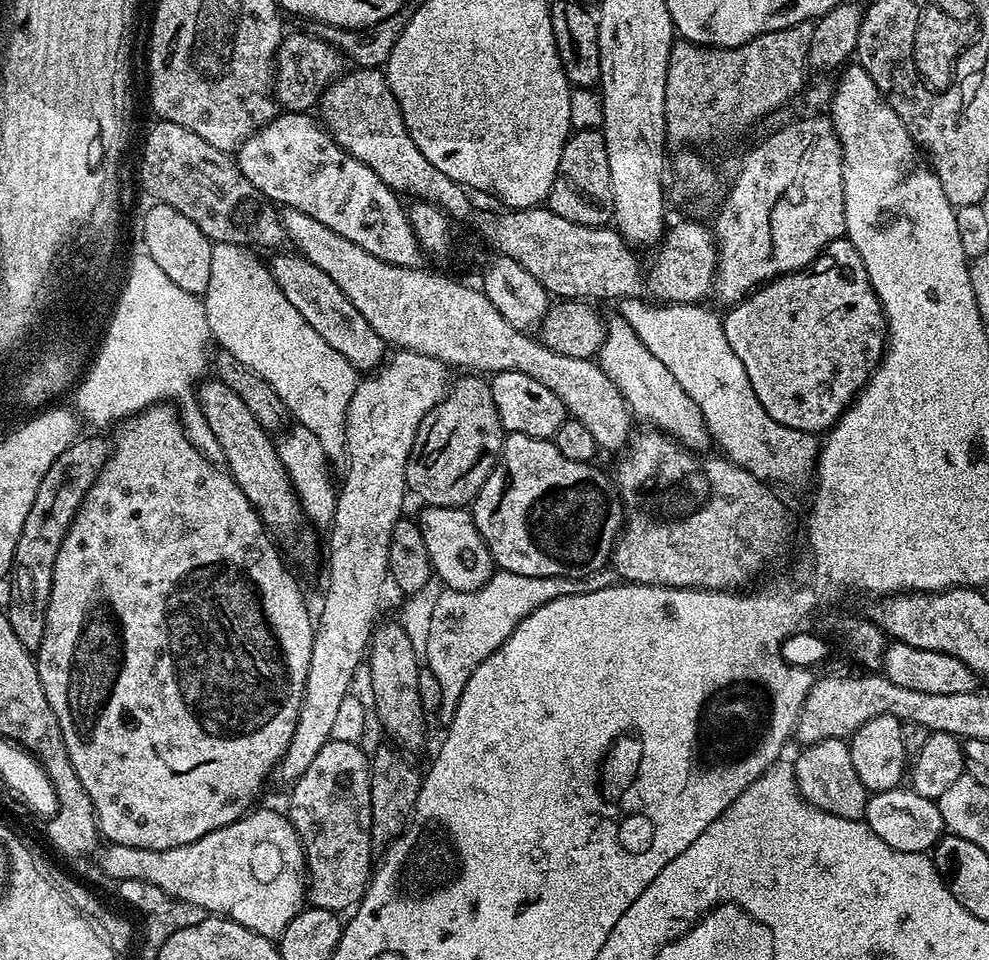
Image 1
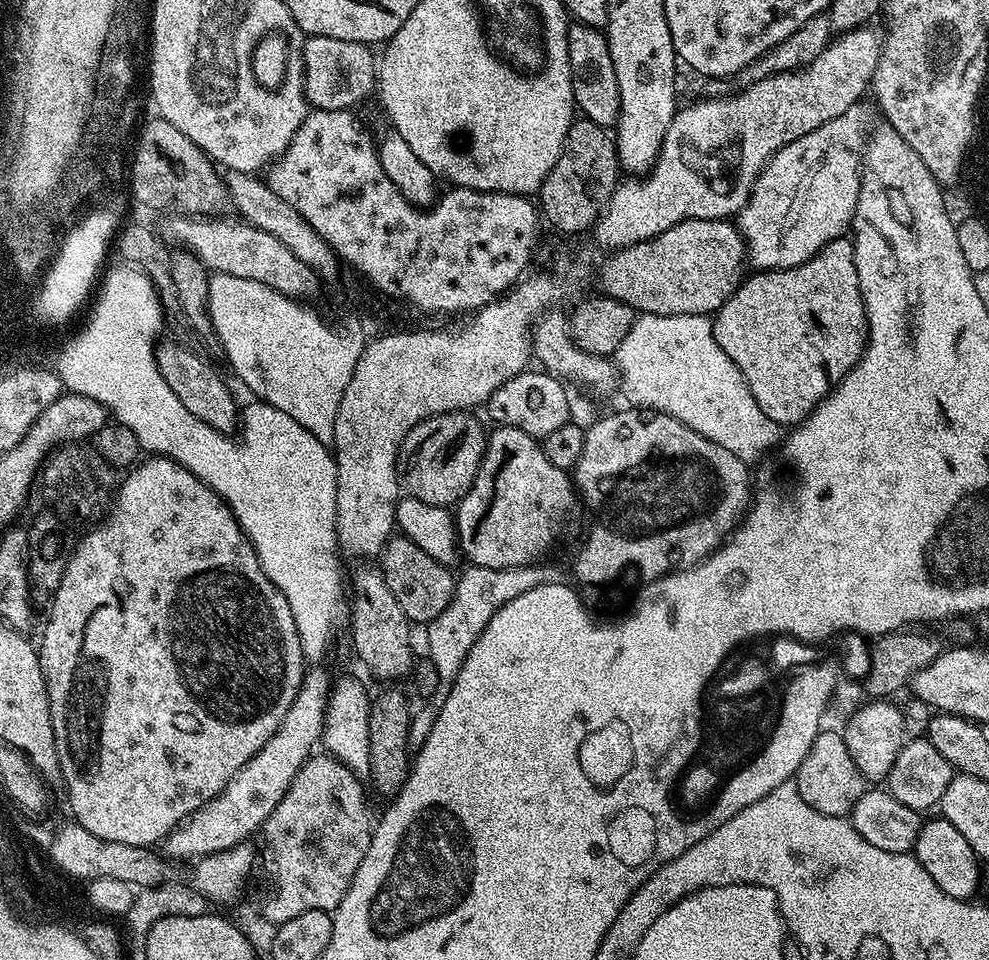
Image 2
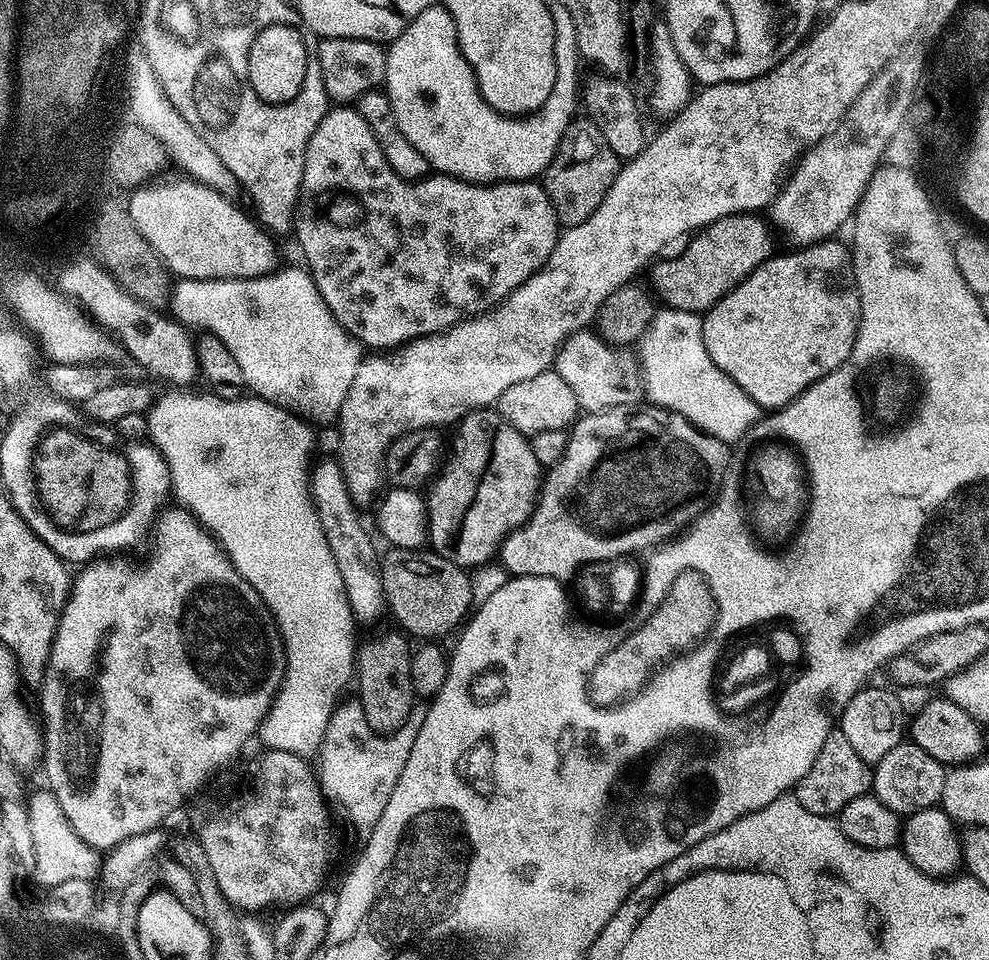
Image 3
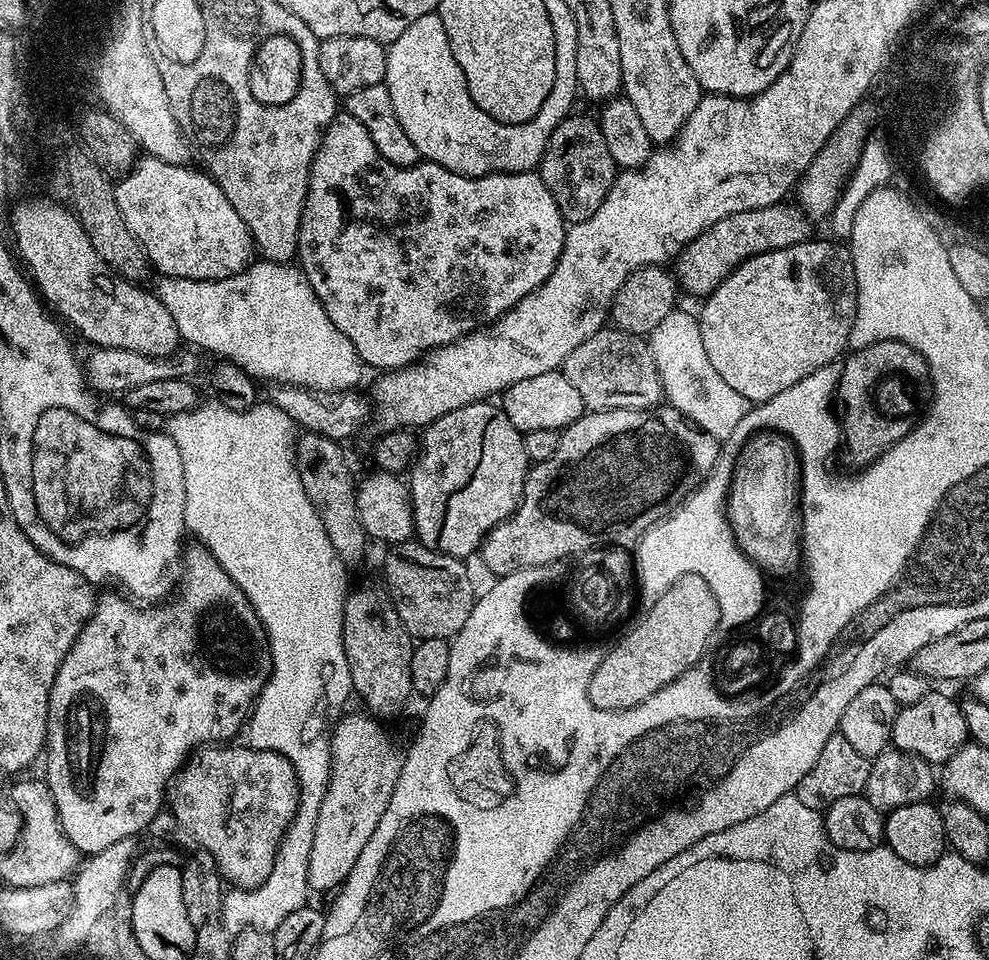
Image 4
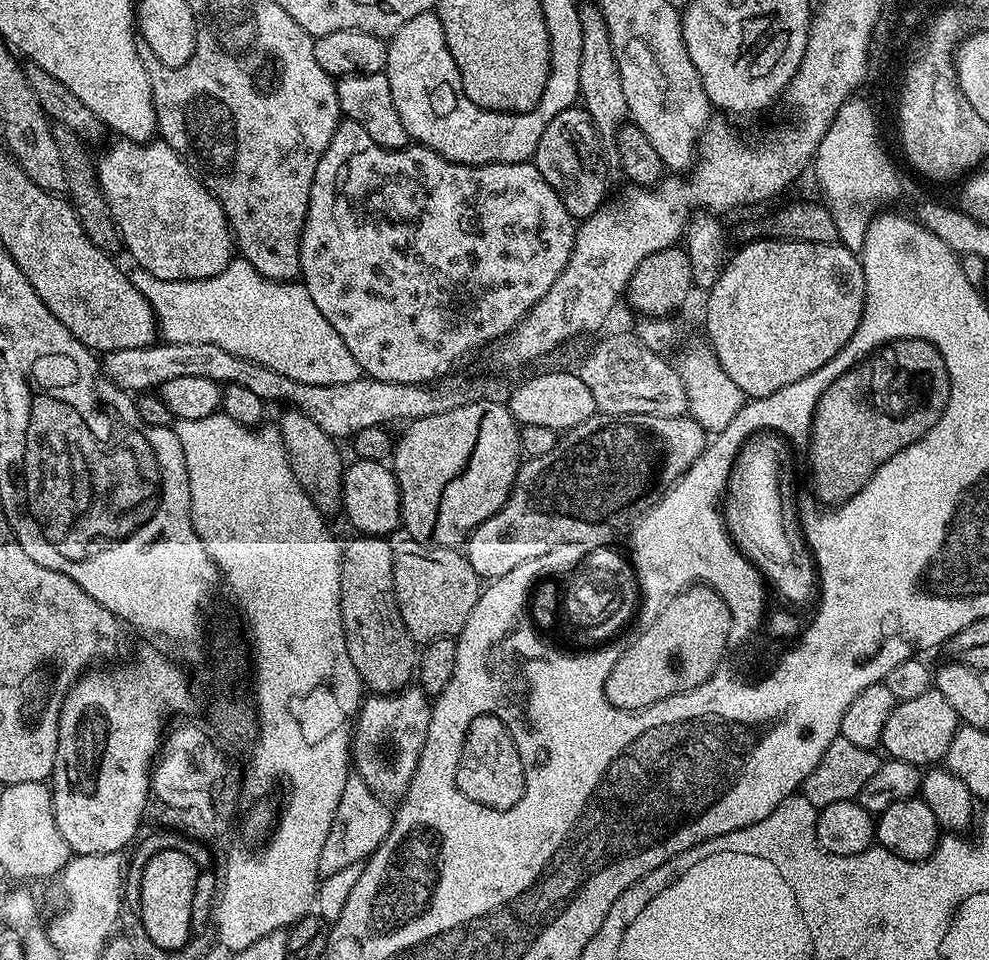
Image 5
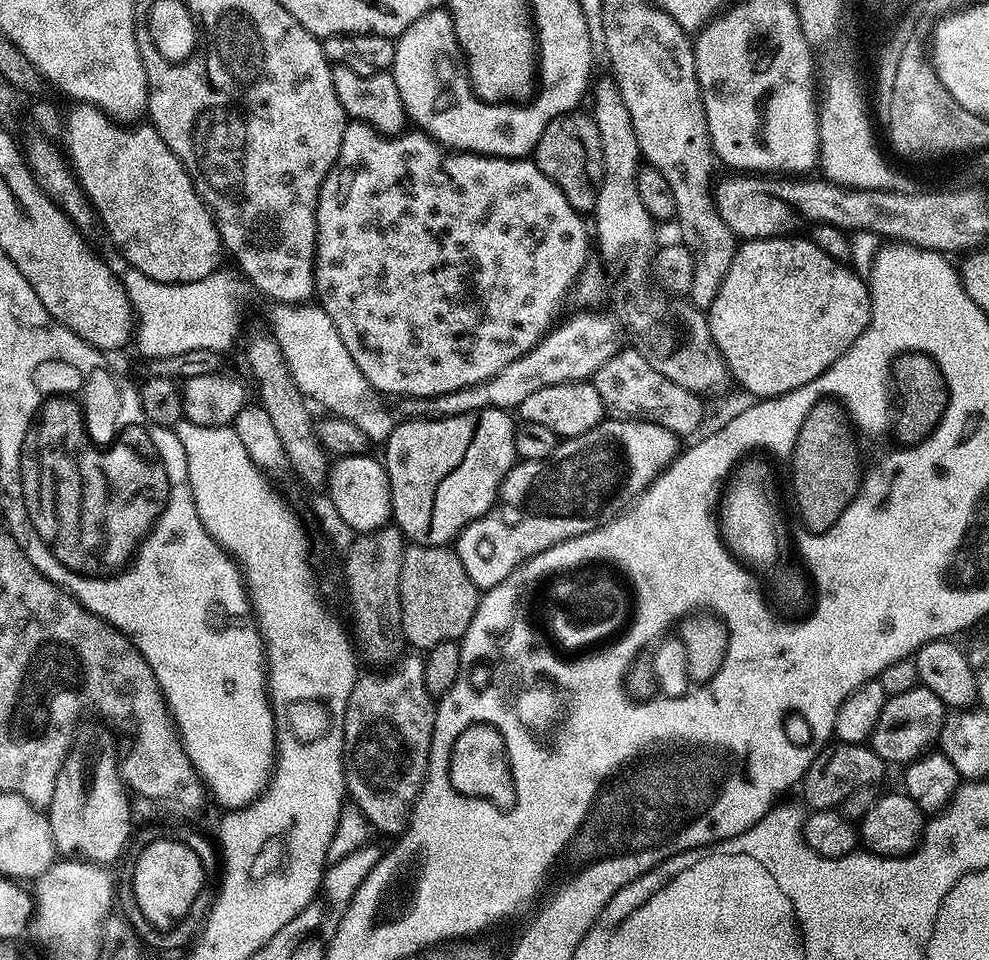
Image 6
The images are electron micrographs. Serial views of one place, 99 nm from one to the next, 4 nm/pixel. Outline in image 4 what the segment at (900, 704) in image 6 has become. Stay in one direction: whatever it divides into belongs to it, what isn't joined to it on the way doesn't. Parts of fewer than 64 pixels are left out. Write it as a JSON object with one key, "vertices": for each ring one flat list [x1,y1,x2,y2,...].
{"vertices":[[928,691,926,698,914,702,914,706,900,708,894,718,892,744,899,751,909,752,933,766,943,766,969,740,968,723,959,703,955,699,952,701,944,692]]}

